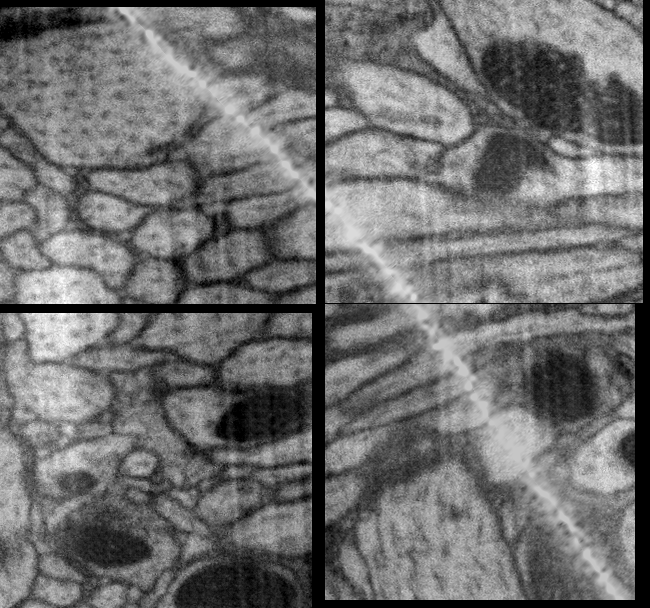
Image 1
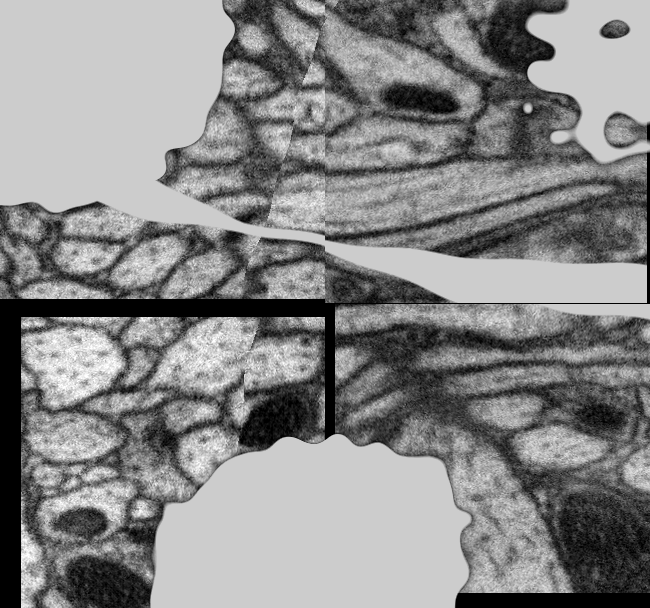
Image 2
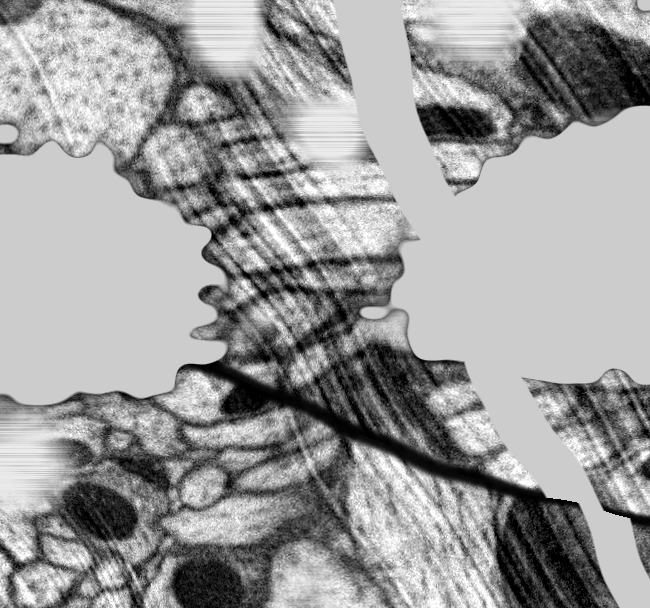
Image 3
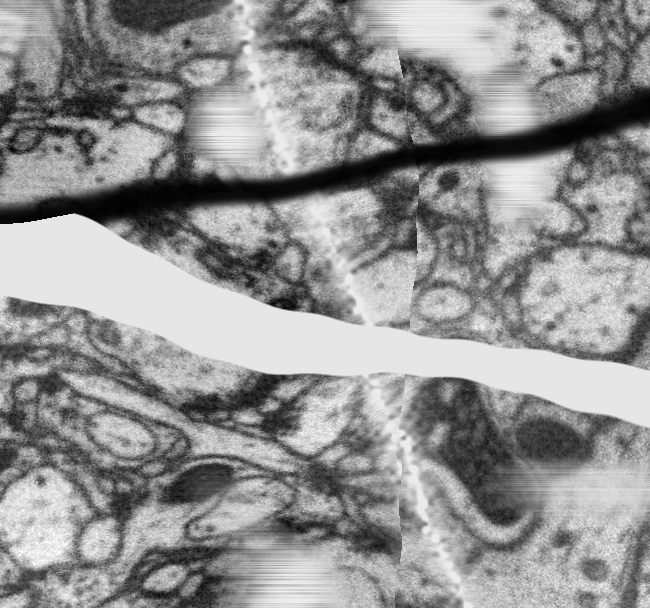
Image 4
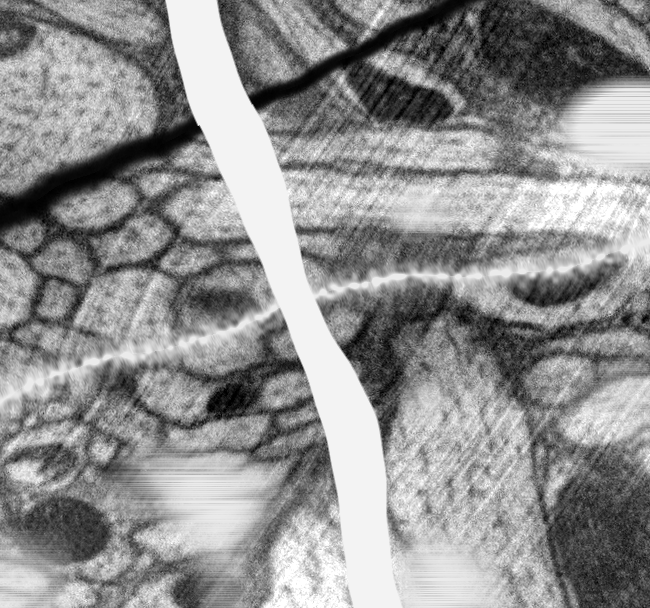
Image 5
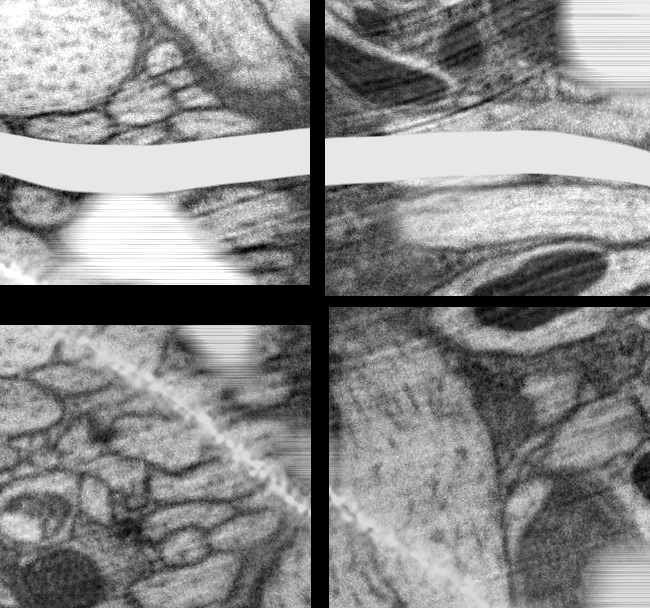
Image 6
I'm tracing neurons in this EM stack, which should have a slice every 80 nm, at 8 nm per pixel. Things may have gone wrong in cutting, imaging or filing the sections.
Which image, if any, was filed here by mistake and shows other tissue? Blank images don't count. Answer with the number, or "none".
4

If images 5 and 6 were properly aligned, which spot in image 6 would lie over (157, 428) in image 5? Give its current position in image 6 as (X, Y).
(154, 475)

